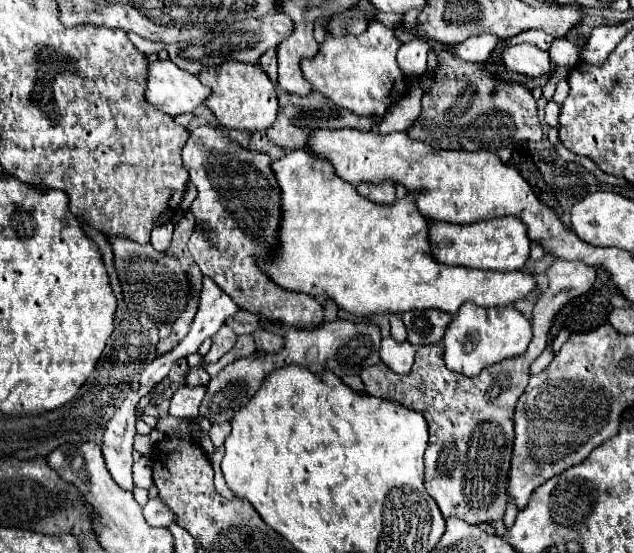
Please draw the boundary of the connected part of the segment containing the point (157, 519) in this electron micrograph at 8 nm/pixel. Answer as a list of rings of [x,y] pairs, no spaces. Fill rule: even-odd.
[[[160,497],[150,499],[144,505],[144,517],[146,517],[146,523],[152,527],[168,527],[176,523],[176,515],[168,509],[168,505]]]

